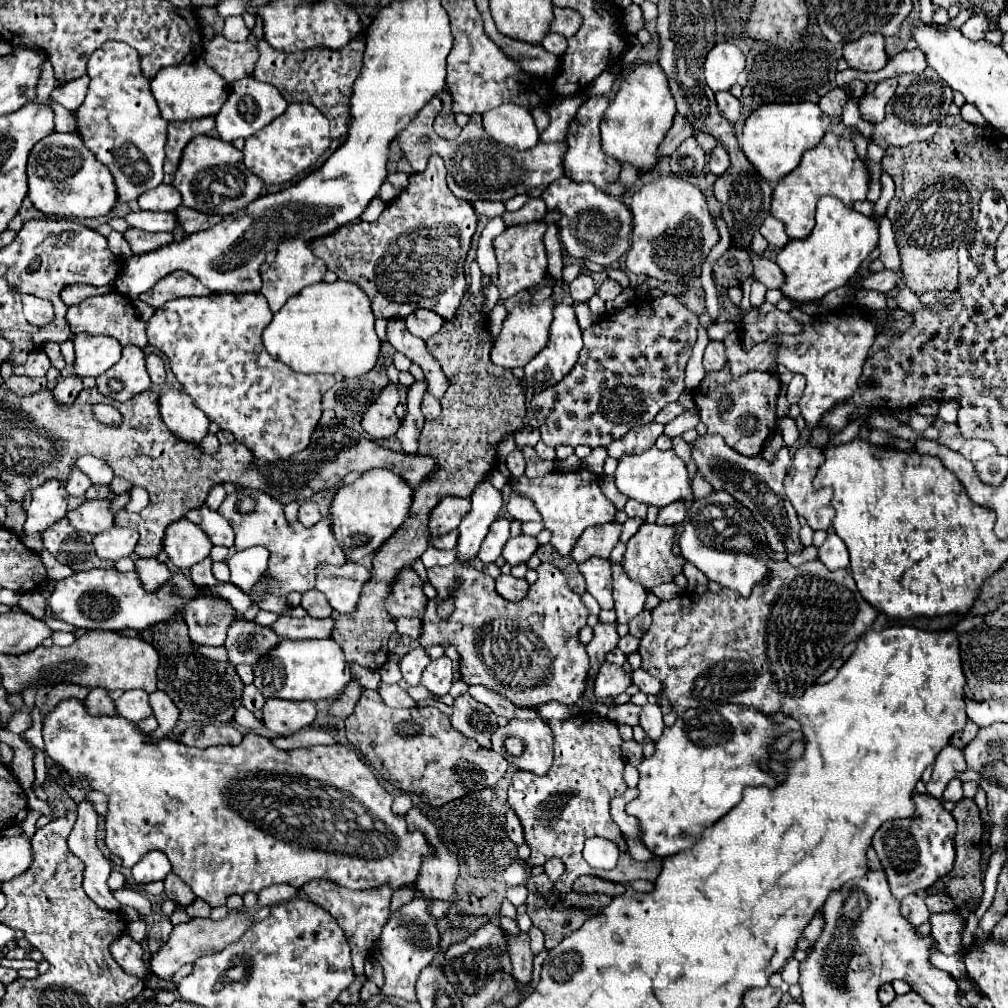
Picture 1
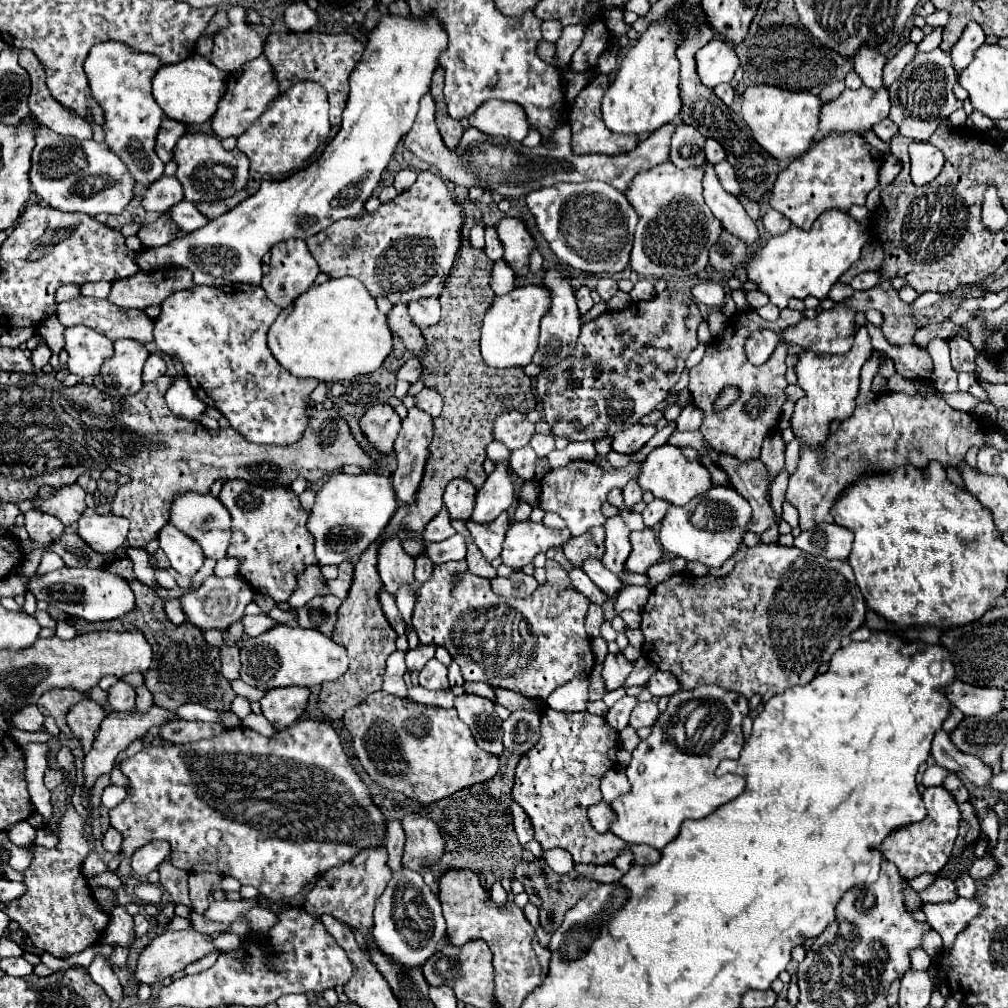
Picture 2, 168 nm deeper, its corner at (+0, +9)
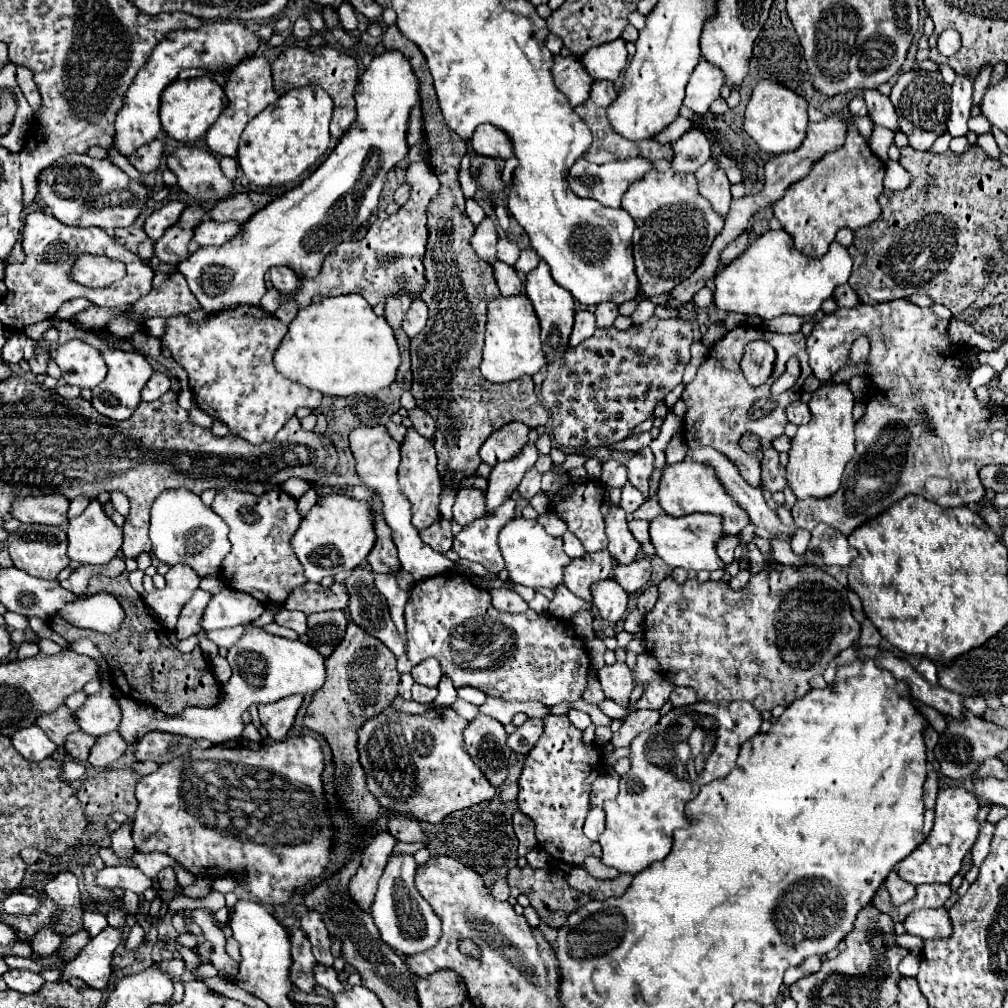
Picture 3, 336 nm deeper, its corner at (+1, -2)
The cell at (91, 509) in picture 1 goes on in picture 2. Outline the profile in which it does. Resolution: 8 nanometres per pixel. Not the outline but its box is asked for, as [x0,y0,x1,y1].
[33,483,87,527]

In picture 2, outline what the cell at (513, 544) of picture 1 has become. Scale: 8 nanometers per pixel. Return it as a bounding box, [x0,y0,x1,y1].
[501,521,569,569]

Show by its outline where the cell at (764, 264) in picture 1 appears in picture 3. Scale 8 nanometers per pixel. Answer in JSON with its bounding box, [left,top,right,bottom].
[694,160,732,218]

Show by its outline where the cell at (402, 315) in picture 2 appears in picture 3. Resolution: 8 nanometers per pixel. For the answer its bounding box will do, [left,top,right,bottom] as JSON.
[386,294,410,330]

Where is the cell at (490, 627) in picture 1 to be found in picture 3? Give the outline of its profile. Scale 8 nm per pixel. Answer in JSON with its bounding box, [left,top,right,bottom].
[404,572,590,706]

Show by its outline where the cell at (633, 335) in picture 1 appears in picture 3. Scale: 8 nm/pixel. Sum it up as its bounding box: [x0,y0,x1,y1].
[540,316,692,452]

